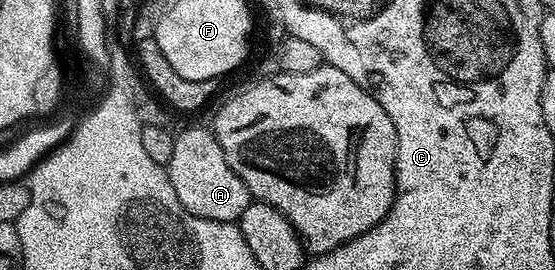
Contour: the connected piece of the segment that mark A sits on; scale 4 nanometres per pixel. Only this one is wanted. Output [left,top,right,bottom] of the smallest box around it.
[167,127,251,224]

